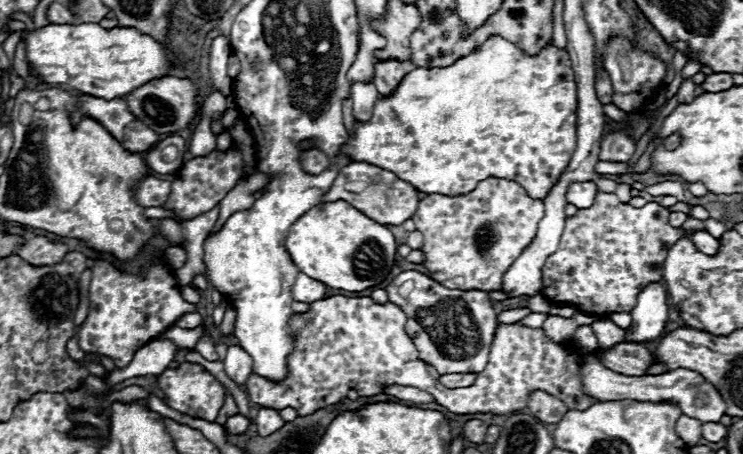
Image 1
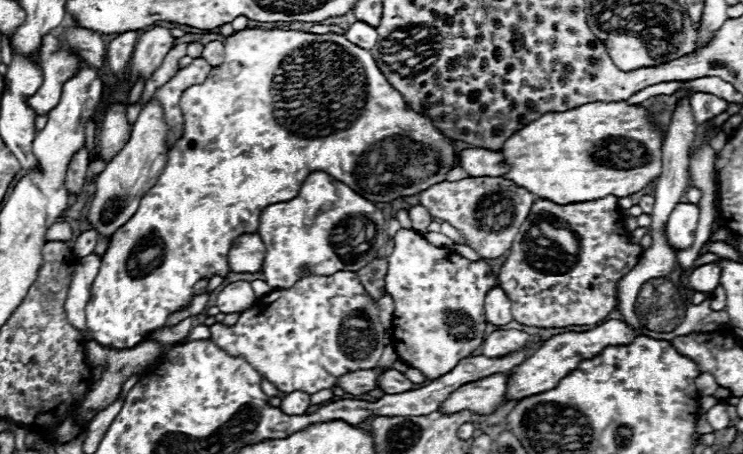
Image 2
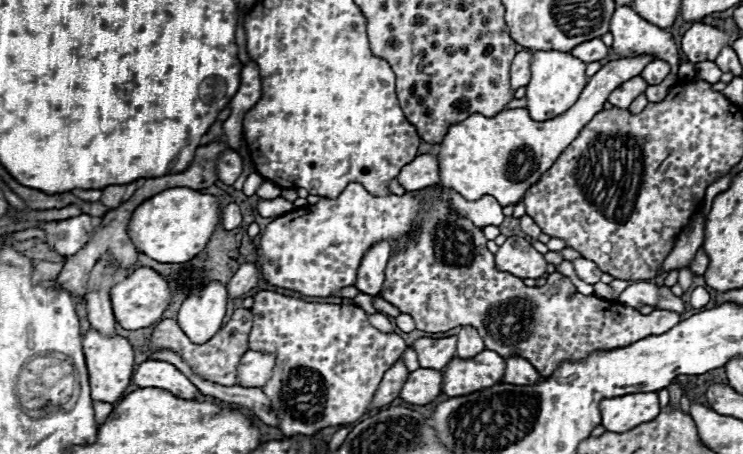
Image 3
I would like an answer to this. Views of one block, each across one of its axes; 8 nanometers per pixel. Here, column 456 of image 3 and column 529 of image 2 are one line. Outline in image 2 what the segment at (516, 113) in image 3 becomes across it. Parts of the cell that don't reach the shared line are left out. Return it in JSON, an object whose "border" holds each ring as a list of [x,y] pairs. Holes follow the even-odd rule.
{"border":[[[588,102],[564,112],[546,112],[526,128],[518,130],[502,146],[502,156],[510,166],[506,180],[526,188],[536,198],[556,204],[598,200],[608,194],[618,198],[640,192],[662,172],[662,132],[660,126],[650,122],[646,108],[628,106],[626,102]]]}

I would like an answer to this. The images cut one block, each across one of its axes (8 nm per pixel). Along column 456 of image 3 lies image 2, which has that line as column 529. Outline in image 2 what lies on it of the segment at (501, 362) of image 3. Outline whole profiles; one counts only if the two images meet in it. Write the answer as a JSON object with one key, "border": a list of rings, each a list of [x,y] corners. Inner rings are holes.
{"border":[[[608,320],[592,330],[586,332],[562,332],[546,340],[530,358],[526,358],[516,370],[508,374],[508,388],[506,388],[506,400],[522,400],[526,396],[532,396],[534,392],[546,392],[562,380],[562,376],[570,374],[582,360],[590,356],[598,356],[602,348],[610,344],[630,344],[634,340],[634,330],[624,324],[622,320]]]}

